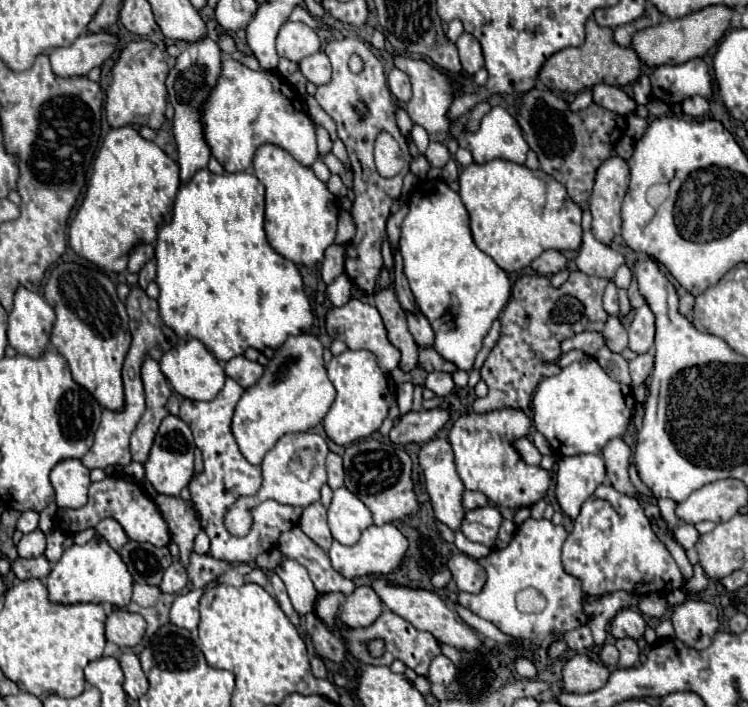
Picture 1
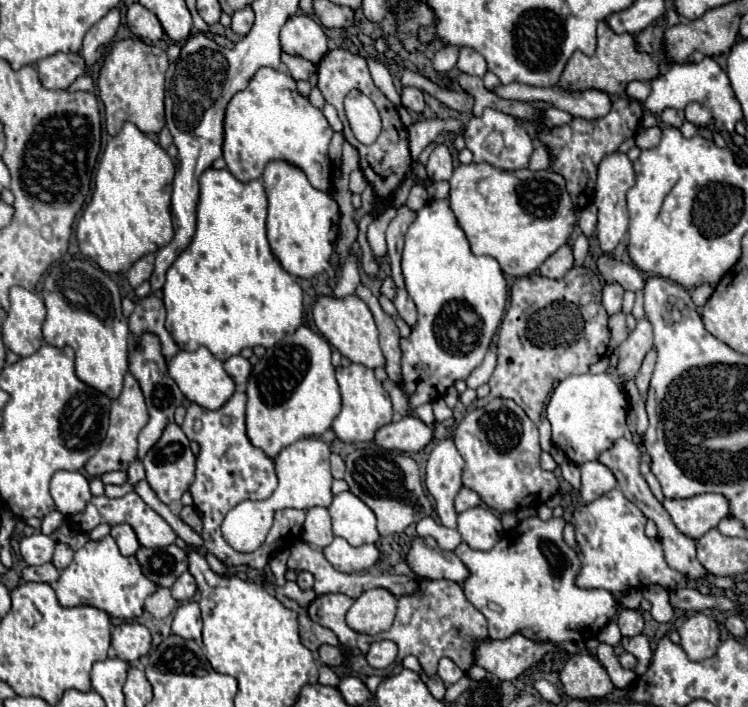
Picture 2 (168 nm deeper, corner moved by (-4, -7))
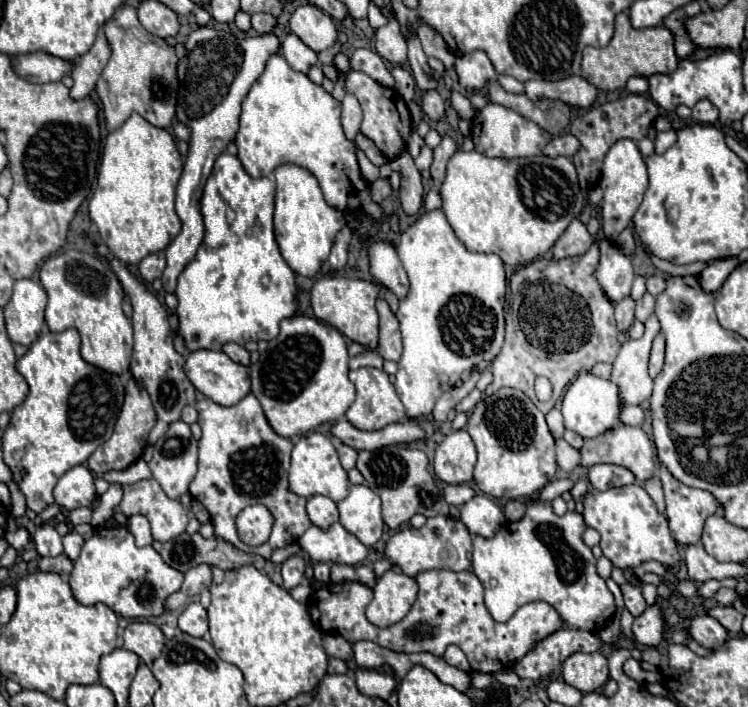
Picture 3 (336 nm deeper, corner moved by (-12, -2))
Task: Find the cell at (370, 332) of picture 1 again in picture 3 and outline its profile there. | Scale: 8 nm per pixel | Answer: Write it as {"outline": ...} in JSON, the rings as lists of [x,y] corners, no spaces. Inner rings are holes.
{"outline":[[[322,277],[314,283],[310,301],[316,319],[332,325],[342,335],[346,335],[350,341],[360,343],[362,347],[376,349],[378,347],[378,313],[376,313],[376,297],[378,291],[386,288],[370,281],[358,281],[358,279],[344,279],[344,277]]]}

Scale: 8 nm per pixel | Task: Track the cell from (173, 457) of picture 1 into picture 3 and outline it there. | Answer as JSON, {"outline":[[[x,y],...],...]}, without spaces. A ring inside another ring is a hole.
{"outline":[[[176,421],[170,425],[166,435],[162,435],[154,443],[154,457],[150,461],[150,469],[154,479],[160,483],[164,493],[170,499],[180,499],[184,493],[188,493],[188,485],[194,479],[198,471],[198,449],[196,449],[196,439],[192,437],[190,425],[184,421]]]}

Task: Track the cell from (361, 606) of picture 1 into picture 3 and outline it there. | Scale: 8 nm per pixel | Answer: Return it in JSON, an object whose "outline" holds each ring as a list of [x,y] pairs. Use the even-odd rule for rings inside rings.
{"outline":[[[388,571],[374,587],[374,599],[366,607],[366,617],[376,627],[398,623],[416,601],[418,587],[412,577]]]}

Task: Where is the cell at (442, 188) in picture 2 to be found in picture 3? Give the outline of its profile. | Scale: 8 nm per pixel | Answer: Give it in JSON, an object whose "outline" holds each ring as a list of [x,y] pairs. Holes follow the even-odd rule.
{"outline":[[[438,185],[432,187],[428,193],[426,193],[426,199],[424,199],[424,207],[426,211],[432,211],[432,209],[438,209],[442,205],[442,195],[440,195],[440,189]]]}

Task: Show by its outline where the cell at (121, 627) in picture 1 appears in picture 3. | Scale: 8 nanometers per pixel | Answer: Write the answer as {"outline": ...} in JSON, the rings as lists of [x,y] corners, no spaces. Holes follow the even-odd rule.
{"outline":[[[134,621],[124,629],[124,649],[136,653],[146,665],[152,665],[152,661],[160,655],[164,647],[164,635],[162,631],[148,621]]]}

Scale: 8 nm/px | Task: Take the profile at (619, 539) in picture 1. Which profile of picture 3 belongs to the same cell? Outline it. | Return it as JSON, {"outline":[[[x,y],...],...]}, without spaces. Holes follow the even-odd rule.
{"outline":[[[630,483],[608,491],[588,493],[584,499],[582,515],[586,527],[592,527],[602,535],[600,539],[602,553],[612,561],[614,567],[626,571],[626,569],[636,569],[648,561],[658,561],[664,567],[672,569],[672,573],[680,571],[682,557],[680,557],[678,543],[668,527],[666,517],[656,511],[654,501],[650,499],[650,495],[642,485]]]}

